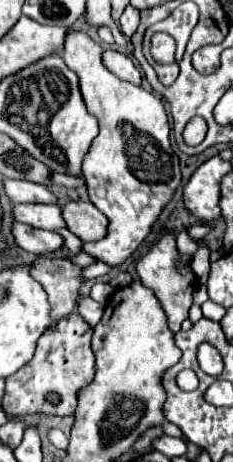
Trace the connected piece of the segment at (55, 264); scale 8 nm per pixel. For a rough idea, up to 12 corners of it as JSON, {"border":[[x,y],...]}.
{"border":[[38,256],[30,276],[48,292],[52,320],[76,310],[82,266]]}

